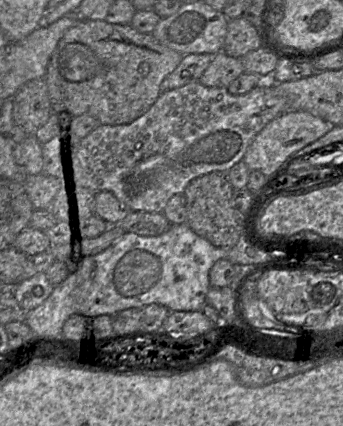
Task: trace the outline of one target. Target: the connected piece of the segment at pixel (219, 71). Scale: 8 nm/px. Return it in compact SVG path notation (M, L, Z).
M219 52L202 75L199 82L207 87L227 88L240 75L245 73L241 58Z

